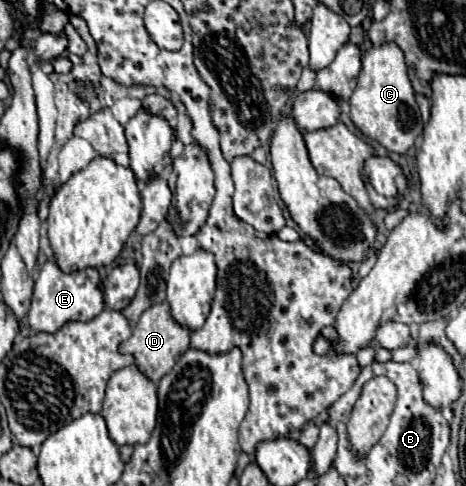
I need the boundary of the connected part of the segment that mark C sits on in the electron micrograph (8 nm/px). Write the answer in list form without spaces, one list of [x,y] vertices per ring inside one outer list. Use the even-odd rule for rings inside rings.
[[[396,42],[374,46],[362,56],[358,84],[350,96],[350,118],[362,134],[378,140],[386,150],[406,154],[416,146],[416,140],[422,134],[422,118],[408,80],[404,54]]]

